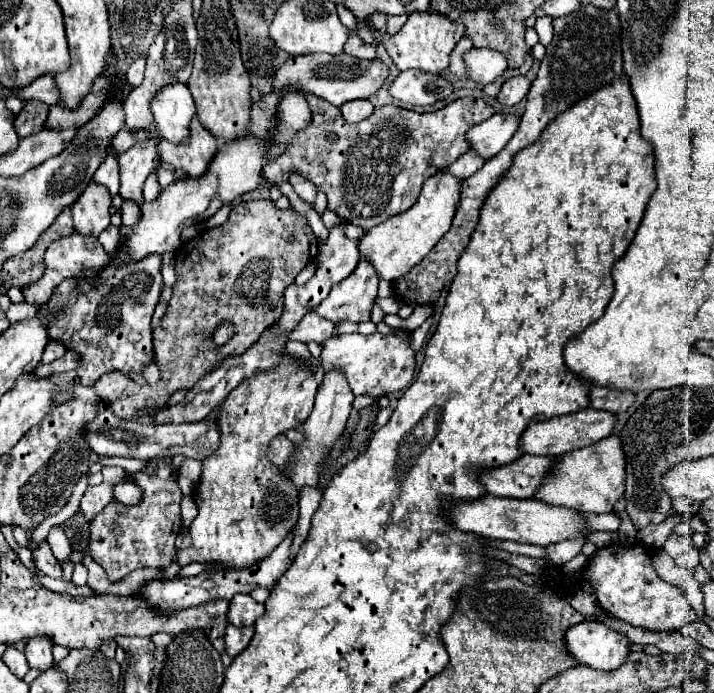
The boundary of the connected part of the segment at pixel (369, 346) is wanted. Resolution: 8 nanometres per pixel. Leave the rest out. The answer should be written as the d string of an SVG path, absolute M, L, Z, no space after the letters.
M397 331L391 335L373 333L367 337L361 333L351 333L331 337L323 343L321 367L323 371L329 371L329 367L343 367L353 395L371 395L379 399L393 391L401 391L411 383L415 373L415 349L411 347L407 331Z

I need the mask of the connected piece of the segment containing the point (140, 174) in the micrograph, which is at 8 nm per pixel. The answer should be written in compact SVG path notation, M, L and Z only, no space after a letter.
M145 139L139 141L135 147L127 149L123 155L119 155L119 167L121 167L119 195L123 199L135 199L137 203L141 203L141 189L145 179L157 165L161 165L157 145L159 139Z

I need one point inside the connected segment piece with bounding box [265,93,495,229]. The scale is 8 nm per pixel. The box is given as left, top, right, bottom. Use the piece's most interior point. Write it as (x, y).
(374, 169)

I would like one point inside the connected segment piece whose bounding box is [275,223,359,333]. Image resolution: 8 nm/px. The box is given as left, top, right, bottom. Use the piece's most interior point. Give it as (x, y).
(339, 256)

